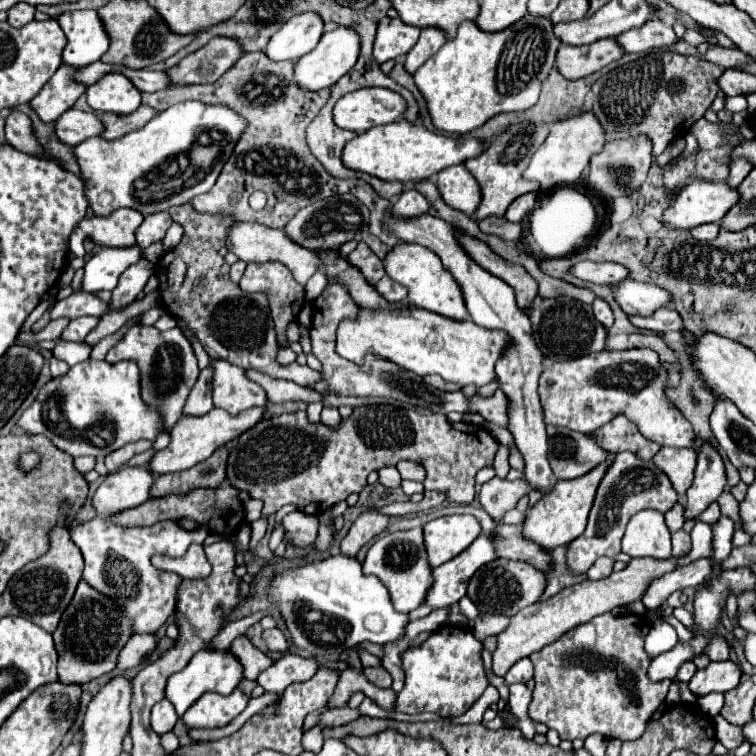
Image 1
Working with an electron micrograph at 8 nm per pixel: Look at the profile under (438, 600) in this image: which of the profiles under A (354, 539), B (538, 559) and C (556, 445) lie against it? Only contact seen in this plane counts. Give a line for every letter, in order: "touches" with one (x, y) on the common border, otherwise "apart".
A: apart
B: touches (494, 545)
C: apart

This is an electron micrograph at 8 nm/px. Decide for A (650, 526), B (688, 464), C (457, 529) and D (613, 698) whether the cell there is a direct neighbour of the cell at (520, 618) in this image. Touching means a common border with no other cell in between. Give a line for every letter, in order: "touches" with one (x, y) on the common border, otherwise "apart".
A: touches (652, 557)
B: apart
C: apart
D: touches (551, 641)

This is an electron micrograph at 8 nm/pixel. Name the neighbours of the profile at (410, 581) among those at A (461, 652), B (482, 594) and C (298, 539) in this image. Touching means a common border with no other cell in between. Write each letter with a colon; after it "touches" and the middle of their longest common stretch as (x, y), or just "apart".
A: apart
B: apart
C: apart

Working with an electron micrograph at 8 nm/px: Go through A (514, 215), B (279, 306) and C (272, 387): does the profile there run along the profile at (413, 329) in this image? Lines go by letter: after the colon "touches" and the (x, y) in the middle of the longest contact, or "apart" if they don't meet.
A: apart
B: apart
C: apart

